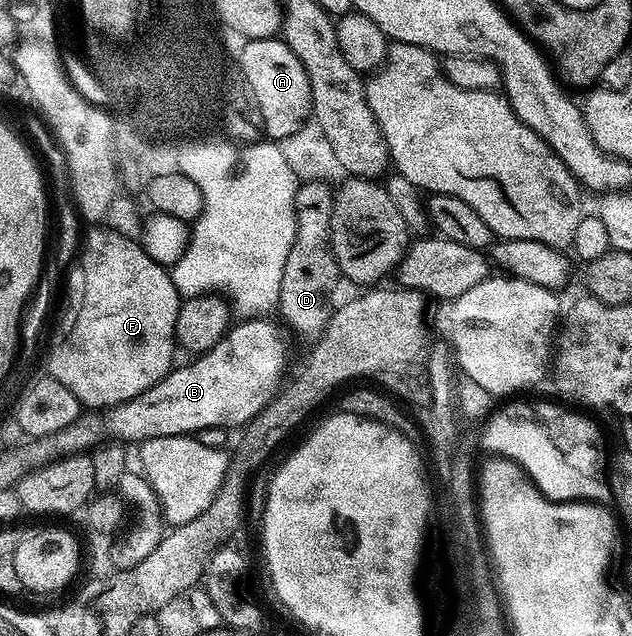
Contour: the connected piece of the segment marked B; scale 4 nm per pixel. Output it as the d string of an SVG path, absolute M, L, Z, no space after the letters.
M244 320L239 324L241 326L233 325L221 341L208 351L193 357L189 366L177 365L169 370L167 376L158 384L134 396L134 400L114 406L116 414L108 418L107 437L124 444L139 444L148 442L151 438L196 436L201 433L199 430L212 430L215 426L240 428L251 422L281 389L280 377L284 374L284 342L268 320Z

